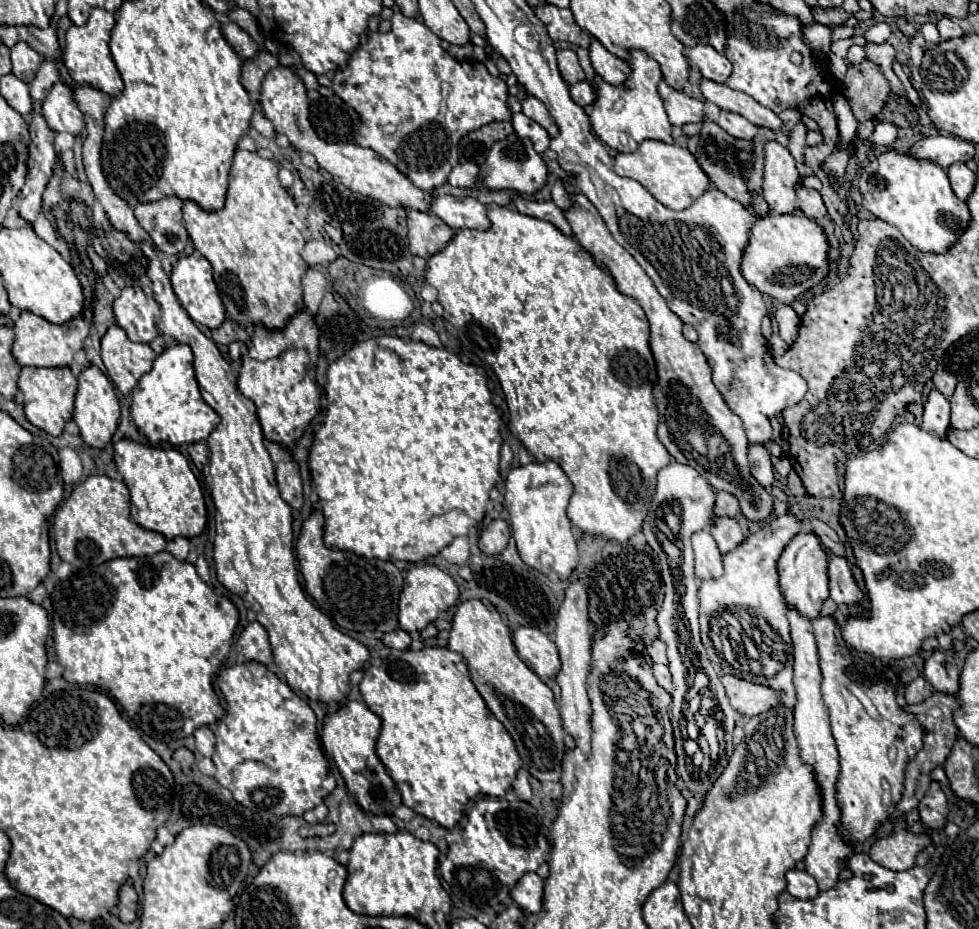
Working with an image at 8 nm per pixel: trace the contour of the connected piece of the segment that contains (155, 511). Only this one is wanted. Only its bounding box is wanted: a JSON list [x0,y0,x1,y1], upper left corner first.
[113,438,205,540]

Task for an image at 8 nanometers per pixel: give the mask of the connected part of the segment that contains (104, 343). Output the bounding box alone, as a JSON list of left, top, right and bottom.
[101,326,155,396]

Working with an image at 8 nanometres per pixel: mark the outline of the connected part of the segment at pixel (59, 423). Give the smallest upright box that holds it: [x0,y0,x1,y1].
[19,366,77,436]

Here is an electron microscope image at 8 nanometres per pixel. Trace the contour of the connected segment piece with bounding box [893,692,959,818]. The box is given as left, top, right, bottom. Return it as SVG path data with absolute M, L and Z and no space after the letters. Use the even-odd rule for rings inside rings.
M935 692L931 698L923 700L923 704L915 704L915 706L911 706L911 708L907 706L907 710L913 712L913 714L917 716L917 720L919 720L919 722L923 724L923 728L925 728L925 740L923 740L925 744L923 744L923 748L917 752L915 760L907 766L905 792L903 792L903 798L901 798L899 804L897 804L897 810L895 810L893 818L901 816L901 814L905 814L905 812L909 812L909 810L913 810L913 808L919 804L919 800L925 796L929 784L933 782L933 780L931 780L931 772L933 772L937 766L941 766L941 764L945 762L945 758L949 756L951 746L953 746L953 742L955 742L955 738L957 738L957 728L955 728L955 722L953 722L953 712L955 712L955 708L959 708L959 698L957 698L957 696L949 696L949 694L941 694L941 692Z

